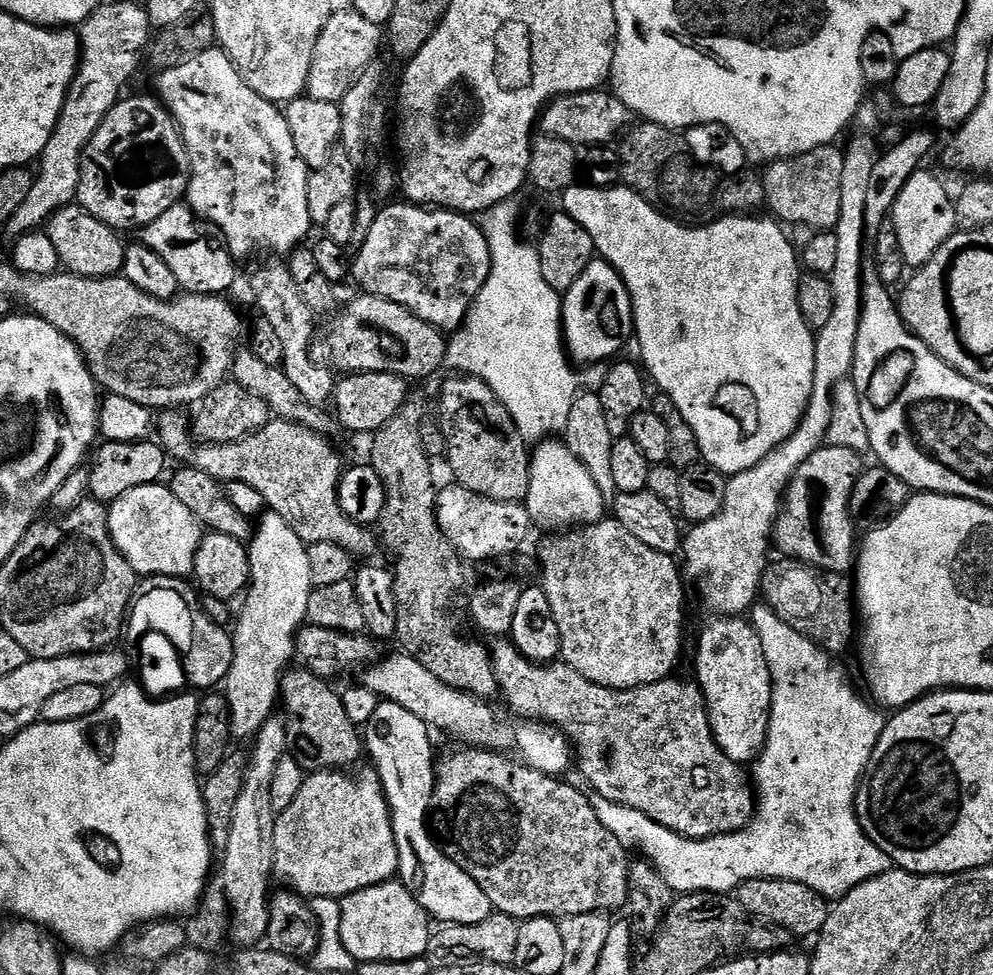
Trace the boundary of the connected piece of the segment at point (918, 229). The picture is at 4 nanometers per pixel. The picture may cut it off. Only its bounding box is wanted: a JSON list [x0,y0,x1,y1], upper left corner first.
[890,170,957,266]

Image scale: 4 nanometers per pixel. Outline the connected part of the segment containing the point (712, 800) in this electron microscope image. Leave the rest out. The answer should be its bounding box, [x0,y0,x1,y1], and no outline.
[490,638,757,840]

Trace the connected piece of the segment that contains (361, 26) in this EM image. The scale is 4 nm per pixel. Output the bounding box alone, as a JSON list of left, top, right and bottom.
[306,9,383,104]

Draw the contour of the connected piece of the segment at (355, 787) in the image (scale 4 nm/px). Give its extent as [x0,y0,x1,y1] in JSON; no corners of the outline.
[273,770,399,900]

